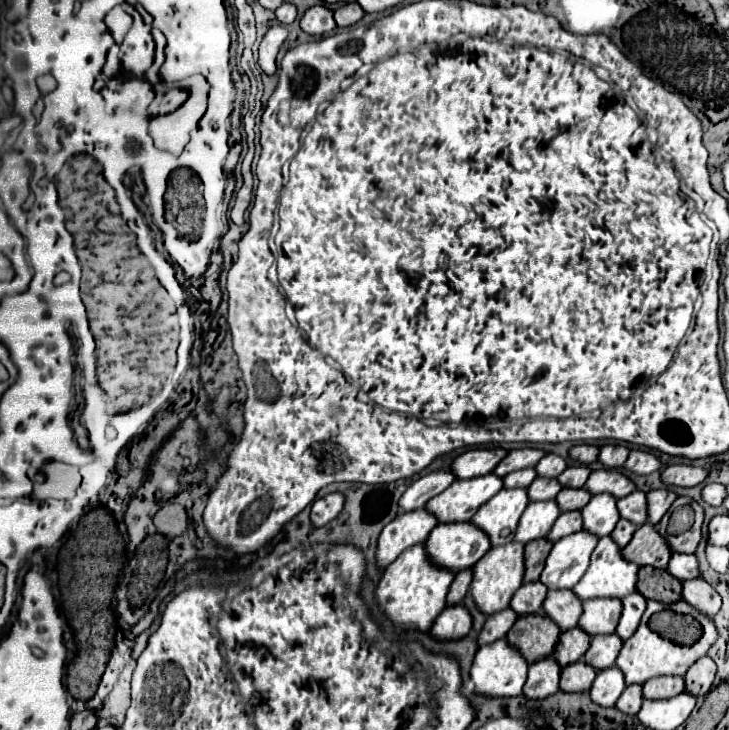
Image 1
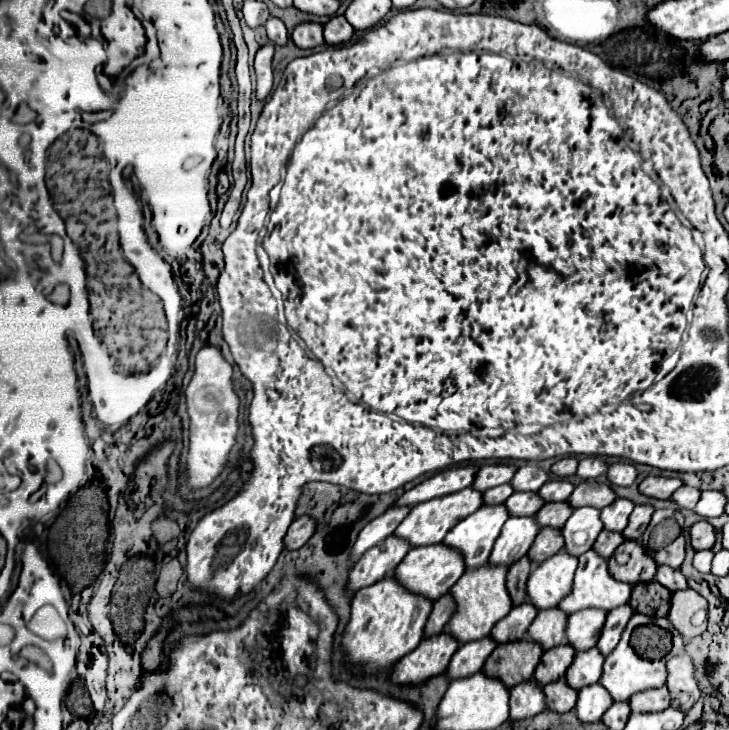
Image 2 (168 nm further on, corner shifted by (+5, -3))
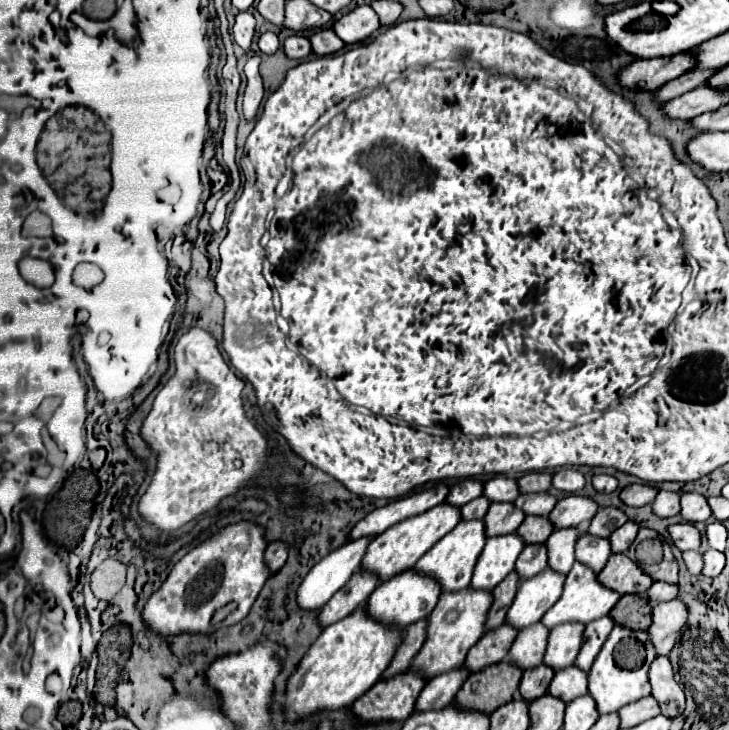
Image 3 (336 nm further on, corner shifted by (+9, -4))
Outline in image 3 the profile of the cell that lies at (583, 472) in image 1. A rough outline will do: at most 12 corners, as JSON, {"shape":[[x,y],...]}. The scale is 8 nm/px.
{"shape":[[524,493],[516,505],[526,515],[550,515],[556,497],[550,493]]}

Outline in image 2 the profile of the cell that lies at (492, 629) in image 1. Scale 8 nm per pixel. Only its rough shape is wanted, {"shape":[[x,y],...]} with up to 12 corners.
{"shape":[[490,636],[460,646],[446,668],[450,680],[480,672],[496,648]]}

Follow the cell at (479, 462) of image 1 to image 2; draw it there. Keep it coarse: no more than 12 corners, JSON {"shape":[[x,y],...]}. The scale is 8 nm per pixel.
{"shape":[[476,468],[442,470],[412,490],[396,504],[410,508],[440,498],[474,482]]}

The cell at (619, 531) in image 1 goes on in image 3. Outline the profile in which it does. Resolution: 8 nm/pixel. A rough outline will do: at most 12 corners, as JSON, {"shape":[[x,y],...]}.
{"shape":[[580,537],[576,559],[596,573],[610,557],[610,541]]}

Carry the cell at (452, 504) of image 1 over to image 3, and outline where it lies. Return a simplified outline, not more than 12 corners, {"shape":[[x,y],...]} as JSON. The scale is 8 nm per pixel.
{"shape":[[440,503],[372,539],[362,567],[380,581],[412,569],[460,521]]}

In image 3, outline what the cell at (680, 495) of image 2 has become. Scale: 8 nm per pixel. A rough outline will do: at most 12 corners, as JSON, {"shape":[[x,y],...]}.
{"shape":[[660,491],[652,503],[658,517],[680,515],[680,493]]}

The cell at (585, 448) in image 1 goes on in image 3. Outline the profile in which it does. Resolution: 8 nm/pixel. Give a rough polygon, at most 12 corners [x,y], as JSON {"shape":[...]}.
{"shape":[[526,473],[518,479],[522,493],[548,491],[550,473]]}

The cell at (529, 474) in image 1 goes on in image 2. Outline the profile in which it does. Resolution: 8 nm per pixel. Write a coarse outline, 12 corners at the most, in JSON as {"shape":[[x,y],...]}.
{"shape":[[510,484],[484,492],[484,504],[504,504],[512,494]]}

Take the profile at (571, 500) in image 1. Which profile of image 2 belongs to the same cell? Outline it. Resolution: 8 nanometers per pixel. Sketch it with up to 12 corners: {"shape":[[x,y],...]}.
{"shape":[[548,502],[536,512],[536,524],[562,528],[570,518],[568,502]]}

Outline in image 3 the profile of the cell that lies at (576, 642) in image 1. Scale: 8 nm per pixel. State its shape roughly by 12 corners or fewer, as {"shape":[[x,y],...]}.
{"shape":[[544,663],[526,669],[520,695],[526,701],[548,691],[554,669]]}

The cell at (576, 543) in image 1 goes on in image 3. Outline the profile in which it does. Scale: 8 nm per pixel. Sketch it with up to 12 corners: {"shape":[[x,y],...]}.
{"shape":[[550,567],[522,581],[506,621],[524,629],[560,599],[566,577]]}

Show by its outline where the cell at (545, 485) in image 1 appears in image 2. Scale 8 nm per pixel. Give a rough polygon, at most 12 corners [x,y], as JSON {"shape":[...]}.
{"shape":[[514,492],[504,506],[510,516],[534,516],[544,500]]}

